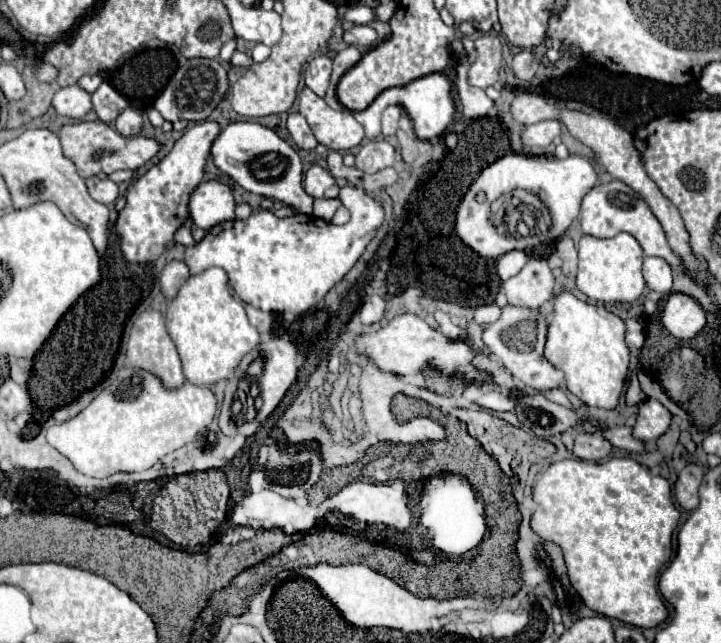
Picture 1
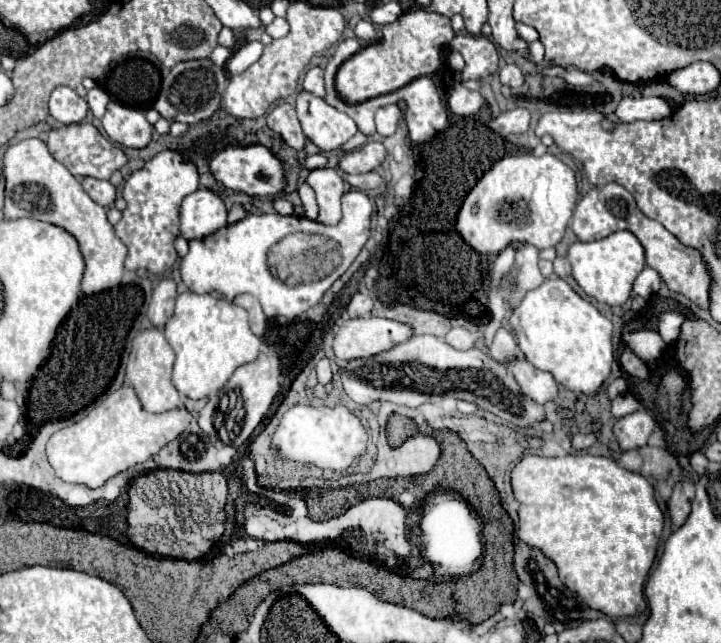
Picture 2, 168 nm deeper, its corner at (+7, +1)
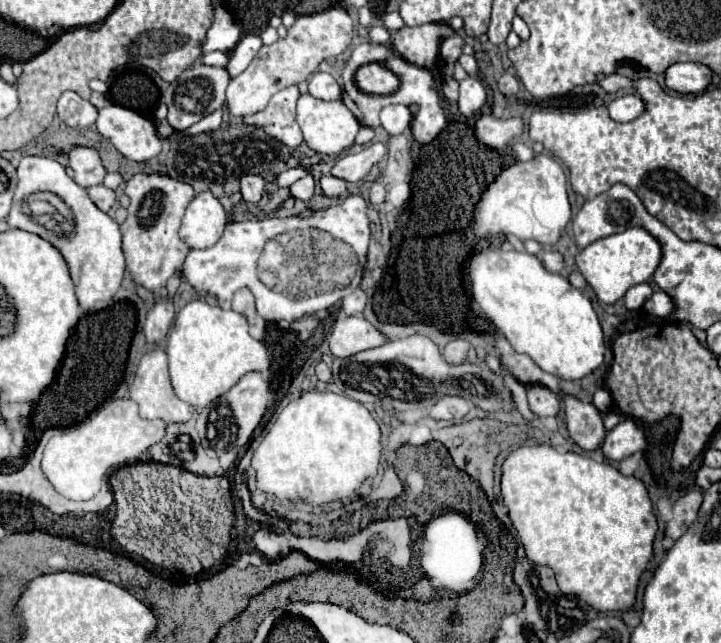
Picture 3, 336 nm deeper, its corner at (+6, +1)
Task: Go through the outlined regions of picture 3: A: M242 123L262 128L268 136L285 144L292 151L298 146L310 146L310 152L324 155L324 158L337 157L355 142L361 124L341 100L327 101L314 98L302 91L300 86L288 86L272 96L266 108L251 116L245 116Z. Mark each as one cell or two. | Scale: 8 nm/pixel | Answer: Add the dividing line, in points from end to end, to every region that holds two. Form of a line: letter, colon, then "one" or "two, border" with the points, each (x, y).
A: two, border (302, 91), (296, 102), (296, 121), (299, 125), (304, 145)

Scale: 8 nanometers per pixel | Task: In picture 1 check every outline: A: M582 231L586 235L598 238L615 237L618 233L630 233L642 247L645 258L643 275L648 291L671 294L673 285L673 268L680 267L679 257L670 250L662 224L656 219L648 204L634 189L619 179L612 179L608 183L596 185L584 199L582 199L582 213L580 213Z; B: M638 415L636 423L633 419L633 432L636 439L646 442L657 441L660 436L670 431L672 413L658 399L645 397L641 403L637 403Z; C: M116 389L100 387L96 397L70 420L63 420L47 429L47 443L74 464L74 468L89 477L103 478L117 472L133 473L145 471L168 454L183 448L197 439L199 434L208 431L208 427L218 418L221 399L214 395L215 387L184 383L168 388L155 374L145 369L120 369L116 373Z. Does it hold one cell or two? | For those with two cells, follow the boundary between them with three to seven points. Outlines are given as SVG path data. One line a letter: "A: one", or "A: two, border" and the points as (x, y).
A: two, border (645, 256), (661, 256), (673, 267)
B: one
C: one

